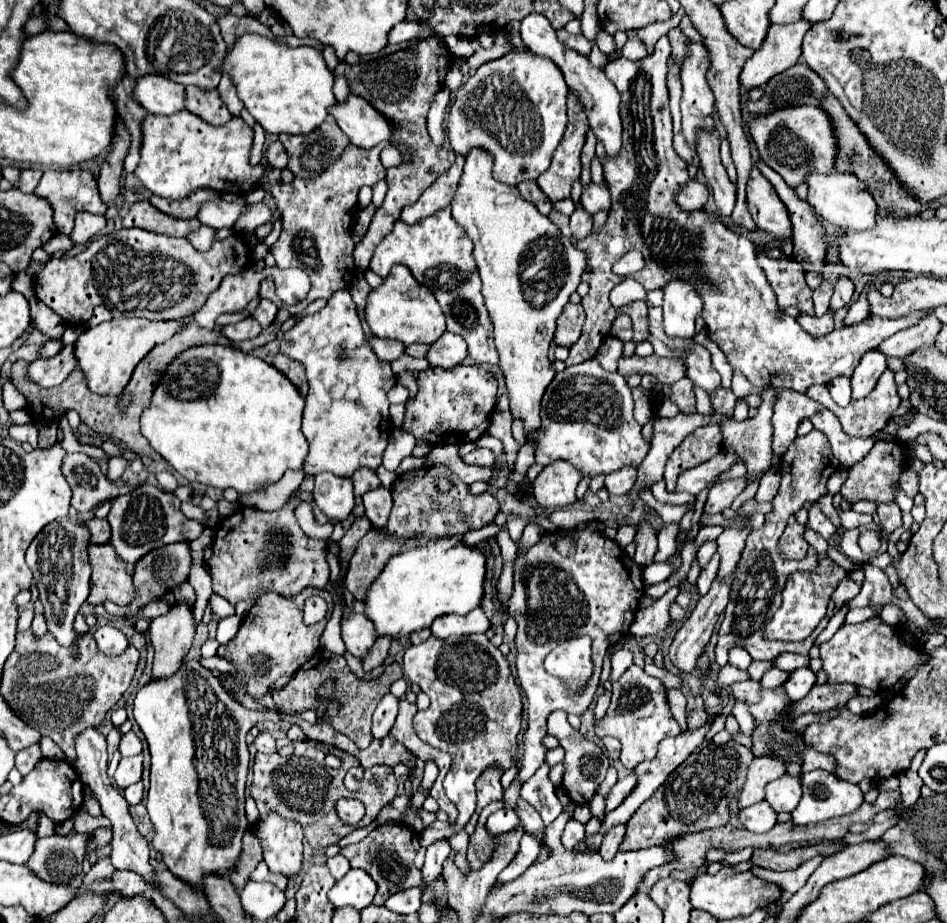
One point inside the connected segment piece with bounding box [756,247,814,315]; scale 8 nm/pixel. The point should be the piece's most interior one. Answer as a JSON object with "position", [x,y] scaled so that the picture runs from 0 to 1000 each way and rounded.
{"position":[830,299]}

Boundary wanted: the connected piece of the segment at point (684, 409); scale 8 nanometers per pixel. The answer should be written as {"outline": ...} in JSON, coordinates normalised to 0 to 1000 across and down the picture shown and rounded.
{"outline":[[[718,411],[716,415],[712,415],[707,432],[716,439],[718,447],[722,447],[722,450],[735,447],[735,434],[733,434],[733,424],[731,424],[729,411]]]}

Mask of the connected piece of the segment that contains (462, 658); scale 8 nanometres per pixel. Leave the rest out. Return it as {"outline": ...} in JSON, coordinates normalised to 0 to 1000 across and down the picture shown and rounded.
{"outline":[[[490,688],[490,690],[475,690],[475,694],[452,690],[444,699],[435,699],[429,703],[424,714],[427,731],[433,740],[439,740],[454,757],[454,766],[450,770],[441,770],[437,777],[437,790],[441,798],[456,809],[463,809],[467,814],[473,814],[479,822],[473,840],[469,842],[469,857],[473,866],[482,872],[484,885],[477,892],[477,896],[484,900],[490,898],[490,894],[496,889],[501,876],[503,876],[503,844],[509,840],[509,835],[517,831],[526,831],[528,835],[536,835],[543,829],[545,814],[547,814],[547,794],[551,788],[551,753],[549,746],[541,733],[539,720],[534,712],[528,707],[524,699],[511,688]]]}

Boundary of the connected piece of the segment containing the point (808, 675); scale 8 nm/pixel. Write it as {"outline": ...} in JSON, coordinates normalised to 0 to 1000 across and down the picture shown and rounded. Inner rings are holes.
{"outline":[[[849,723],[849,725],[841,725],[834,729],[834,736],[830,738],[828,746],[836,759],[845,759],[847,755],[853,753],[860,740],[862,740],[862,729],[855,723]]]}

